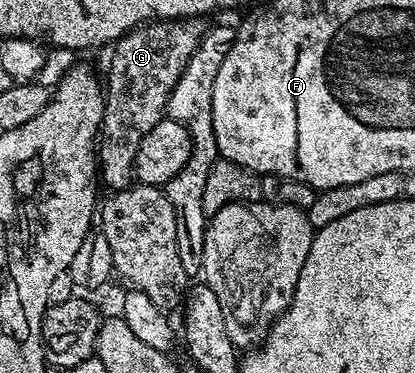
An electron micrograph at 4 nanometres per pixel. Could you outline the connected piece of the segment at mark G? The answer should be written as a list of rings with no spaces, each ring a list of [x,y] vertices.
[[[200,17],[152,21],[134,28],[132,32],[116,41],[112,49],[114,50],[113,65],[109,68],[109,80],[107,76],[107,95],[98,149],[100,177],[112,191],[121,191],[132,185],[142,140],[158,122],[165,118],[173,88],[179,82],[190,58],[197,50],[198,43],[206,37],[205,23],[206,21]]]

